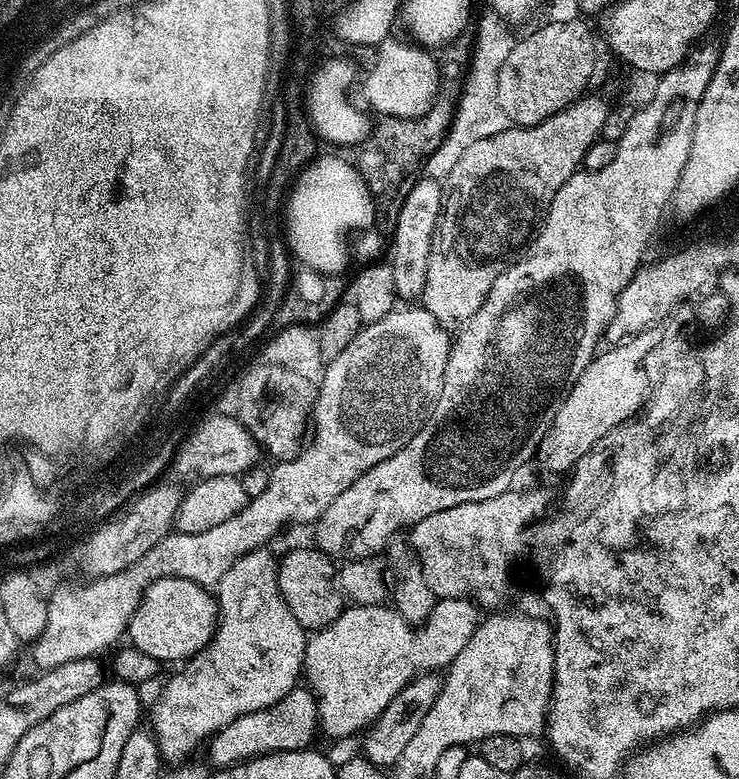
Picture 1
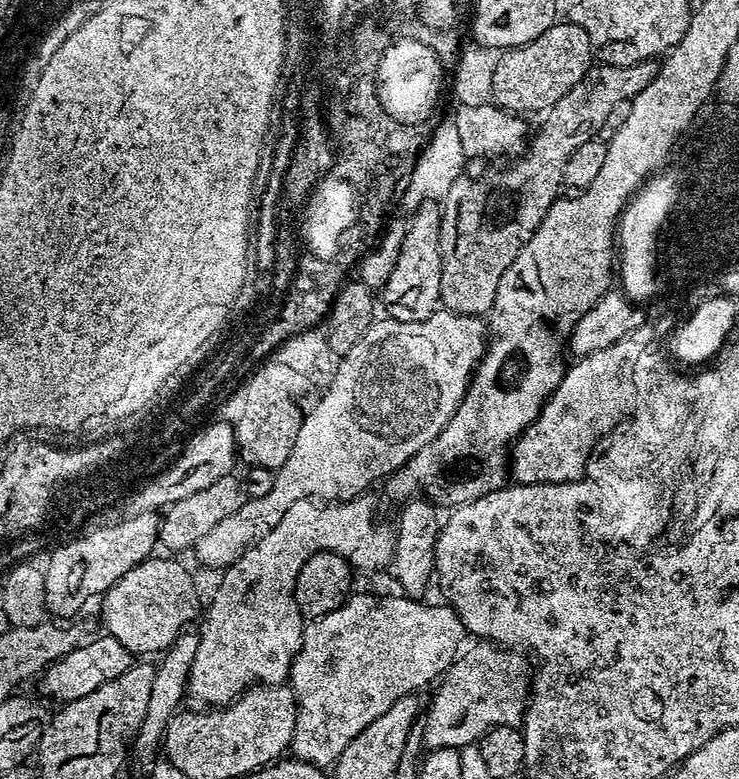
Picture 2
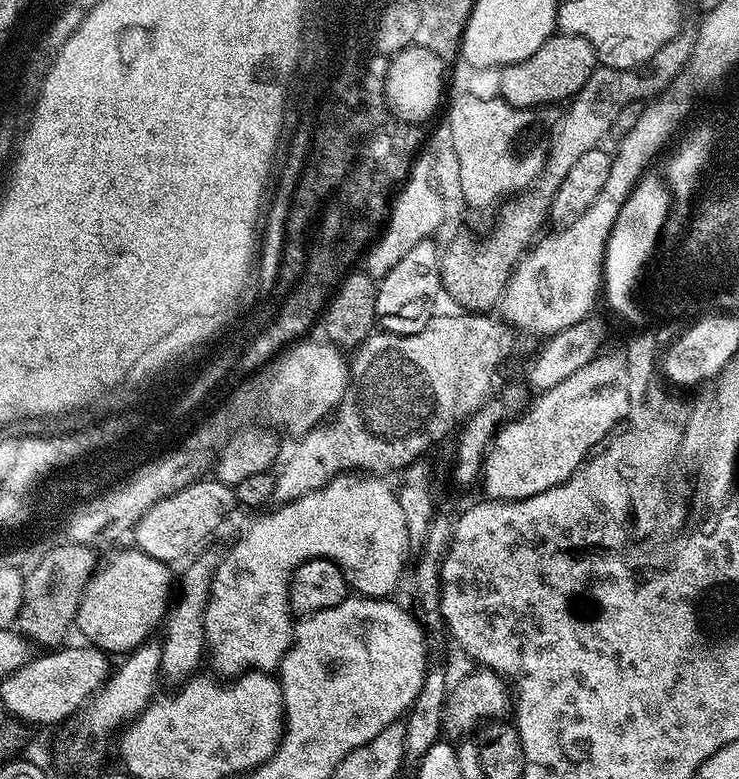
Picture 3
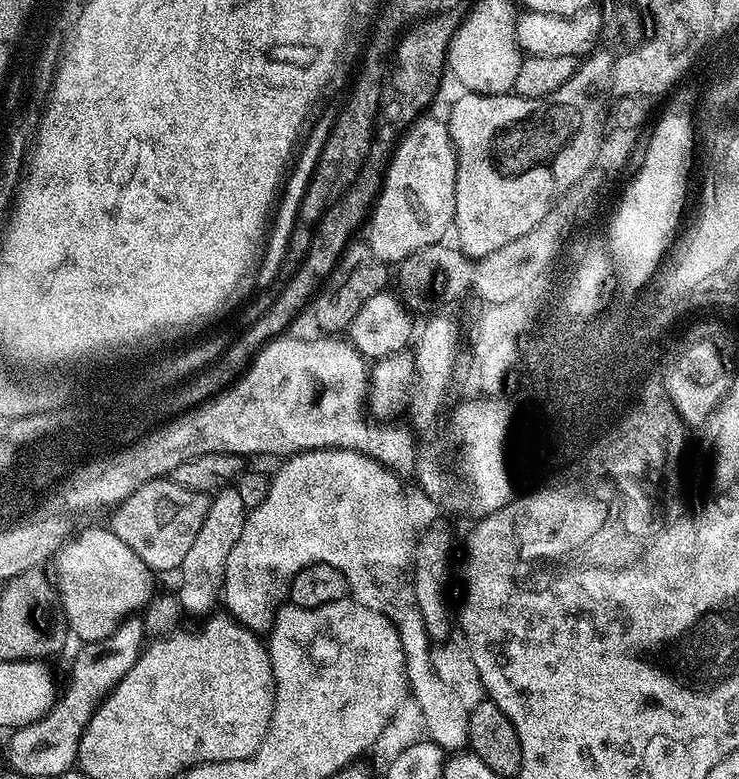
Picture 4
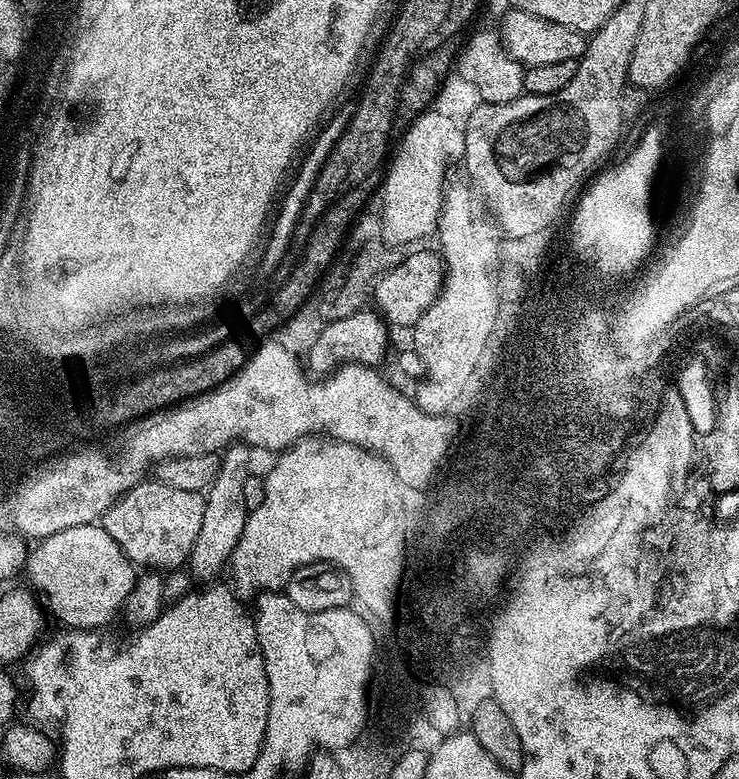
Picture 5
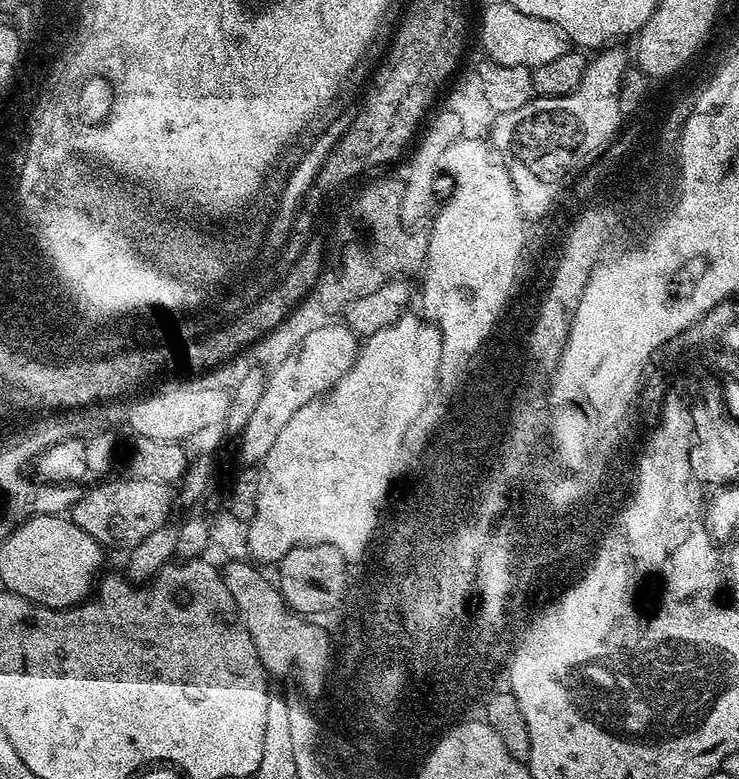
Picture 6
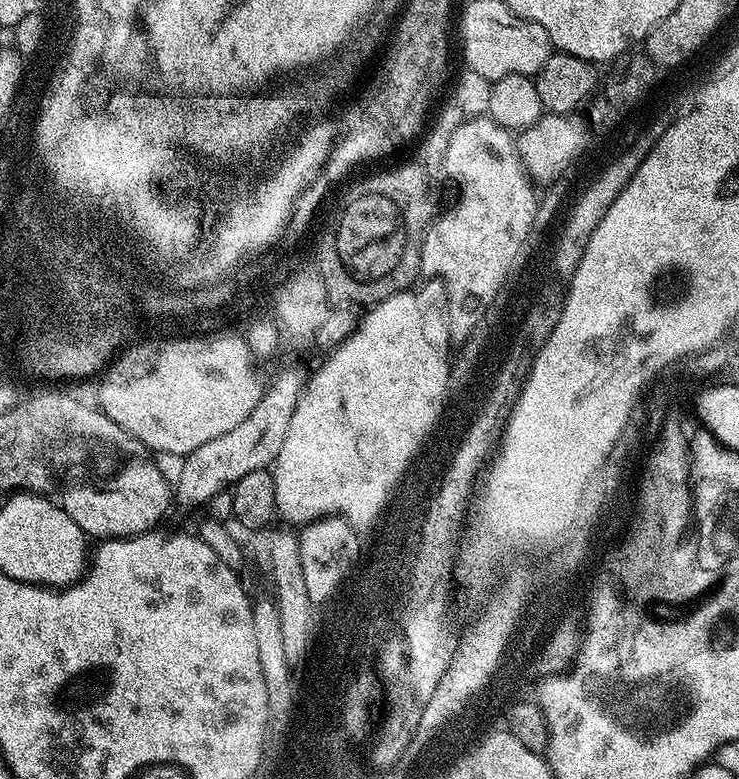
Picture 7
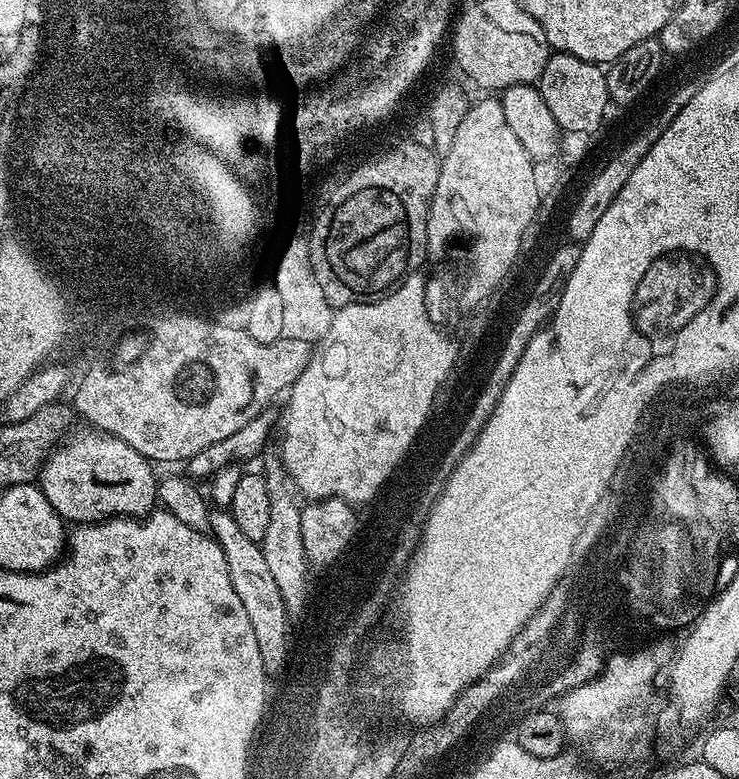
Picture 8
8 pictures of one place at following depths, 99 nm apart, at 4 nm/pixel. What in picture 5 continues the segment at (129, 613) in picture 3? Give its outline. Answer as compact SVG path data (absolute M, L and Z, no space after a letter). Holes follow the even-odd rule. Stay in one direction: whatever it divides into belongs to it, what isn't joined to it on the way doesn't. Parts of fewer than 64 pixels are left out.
M99 523L70 526L66 530L43 537L39 543L36 549L33 547L27 553L26 571L28 570L29 580L27 583L42 597L47 611L51 615L53 612L64 623L61 625L65 629L100 630L103 629L103 624L110 623L115 616L117 618L127 602L127 596L135 588L138 568Z

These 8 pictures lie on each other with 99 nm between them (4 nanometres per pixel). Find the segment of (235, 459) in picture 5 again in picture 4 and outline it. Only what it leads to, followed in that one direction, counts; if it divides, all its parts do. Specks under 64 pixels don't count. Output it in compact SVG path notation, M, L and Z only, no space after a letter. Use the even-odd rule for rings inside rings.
M235 487L221 489L211 499L206 521L178 569L180 588L177 587L176 593L185 613L200 616L219 601L224 588L226 558L230 556L234 544L241 537L247 513L248 509L243 506L242 498Z

